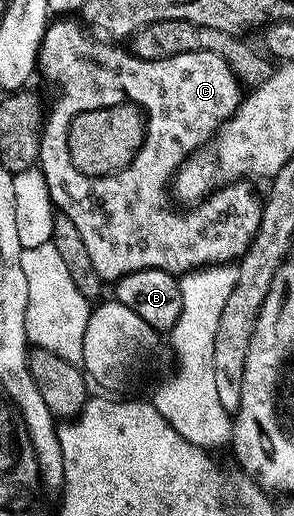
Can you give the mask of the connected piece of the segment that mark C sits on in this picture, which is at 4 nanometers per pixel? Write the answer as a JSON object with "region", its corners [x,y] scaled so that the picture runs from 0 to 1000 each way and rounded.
{"region":[[[180,37],[163,43],[143,72],[139,95],[126,107],[129,124],[173,126],[173,130],[248,130],[241,145],[276,149],[276,161],[282,161],[282,172],[276,172],[282,200],[330,203],[303,211],[323,211],[323,215],[398,211],[425,203],[425,188],[432,188],[432,207],[452,207],[466,192],[500,211],[520,215],[514,262],[493,285],[480,289],[480,300],[466,304],[466,312],[446,320],[446,328],[418,331],[418,339],[398,335],[398,343],[371,339],[364,351],[303,355],[289,343],[262,343],[248,331],[228,331],[221,339],[201,343],[194,328],[160,324],[153,353],[180,388],[184,407],[204,419],[241,424],[241,432],[255,432],[255,448],[269,448],[282,463],[282,479],[296,479],[310,517],[323,517],[323,525],[357,548],[395,548],[435,529],[490,521],[551,521],[592,533],[626,533],[656,527],[660,521],[701,521],[707,514],[772,514],[803,508],[847,484],[847,475],[867,463],[888,430],[891,391],[833,360],[844,357],[820,355],[803,362],[741,364],[694,390],[616,409],[629,413],[599,413],[575,399],[575,390],[582,391],[588,337],[602,333],[605,324],[653,297],[707,283],[755,238],[779,233],[820,205],[827,194],[820,157],[776,122],[718,99],[636,99],[622,107],[503,118],[483,110],[449,109],[435,93],[412,93],[425,91],[398,83],[333,79],[259,39]]]}

